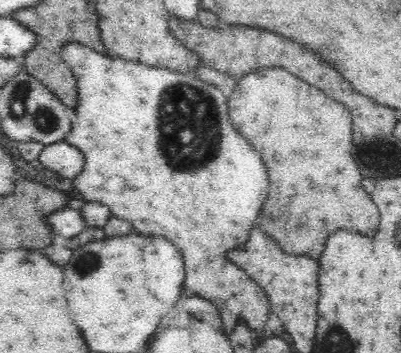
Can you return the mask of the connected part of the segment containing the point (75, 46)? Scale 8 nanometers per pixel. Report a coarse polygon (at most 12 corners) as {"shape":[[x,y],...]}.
{"shape":[[61,48],[73,182],[186,262],[184,288],[263,334],[226,258],[268,176],[222,92]]}

